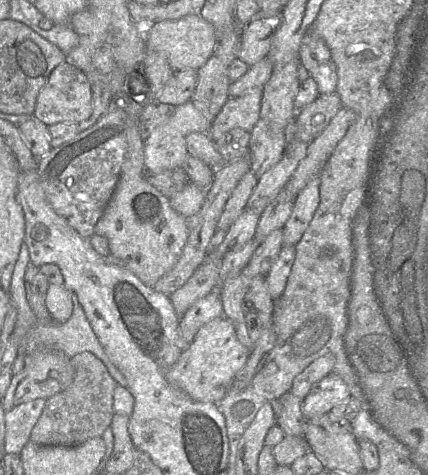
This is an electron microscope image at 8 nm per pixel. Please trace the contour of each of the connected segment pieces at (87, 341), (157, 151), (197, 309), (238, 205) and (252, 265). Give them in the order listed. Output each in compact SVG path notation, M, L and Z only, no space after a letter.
M72 293L72 304L73 311L69 320L63 324L59 323L47 323L38 324L34 329L30 331L30 336L28 340L28 353L39 348L47 348L60 351L68 357L73 357L81 352L91 352L98 359L100 359L106 366L111 377L121 386L127 388L127 381L124 375L117 369L117 367L110 361L106 355L101 343L99 342L97 336L95 335L85 312L79 302L79 299L75 293Z
M192 100L176 106L174 114L157 126L144 140L145 168L153 172L162 172L182 167L188 155L186 149L187 135L192 132L208 133L210 126L210 121L205 117L203 112L196 107Z
M217 290L198 299L180 318L179 329L184 348L194 340L203 325L221 316L224 316L224 311Z
M250 170L238 182L217 221L217 229L227 231L247 208L247 202L257 185L257 177Z
M283 229L272 231L255 249L241 274L246 277L266 276L283 246Z

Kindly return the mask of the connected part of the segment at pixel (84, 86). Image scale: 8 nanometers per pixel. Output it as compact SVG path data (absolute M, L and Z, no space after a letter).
M65 61L52 71L47 83L41 89L34 116L50 126L60 122L80 123L90 118L92 112L92 89L86 74Z

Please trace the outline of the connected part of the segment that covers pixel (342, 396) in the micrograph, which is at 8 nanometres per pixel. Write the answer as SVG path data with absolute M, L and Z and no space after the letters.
M334 372L315 383L302 401L302 412L307 420L327 414L350 395L348 386Z

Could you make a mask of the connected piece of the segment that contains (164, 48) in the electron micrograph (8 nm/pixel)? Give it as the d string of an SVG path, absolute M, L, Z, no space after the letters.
M200 14L153 23L143 27L143 34L147 49L164 54L173 70L198 71L208 61L217 45L217 31Z

